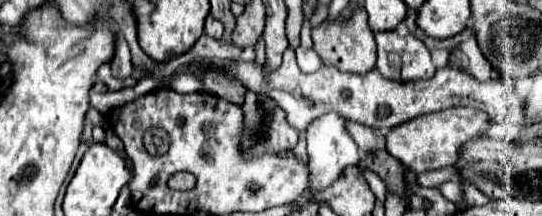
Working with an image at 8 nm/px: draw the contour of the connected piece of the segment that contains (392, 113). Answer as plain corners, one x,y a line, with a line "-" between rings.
472,36
466,40
460,49
465,49
465,52
470,56
470,64
472,62
476,66
477,62
477,68
483,68
485,69
483,72
490,74
488,83
480,83
476,77
449,65
444,69
438,69
434,73
434,77
428,81
408,81
408,83
390,81
390,79
382,77
376,69
372,69
366,75
358,75
358,73
342,73
330,65
322,65
318,71
306,75
296,65
296,57
294,57
292,49
284,51
282,65
266,79
262,77
262,67
254,65
254,61
250,61
250,63
230,61
228,71
230,71
230,75
238,77
242,81
242,85
246,85
250,91
264,93
264,95
272,97
286,111
288,123
292,127
296,127
298,131
304,131
312,119
316,119
328,111
334,111
334,113
342,115
344,119
358,121
362,125
376,127
376,129
392,129
392,127
408,123
416,117
438,113
438,111
444,111
450,107
480,109
480,111
488,113
492,123
514,123
510,119
524,117
526,114
524,101
516,95
515,83
510,79
500,81
498,71
494,71
486,59
478,58
478,56
484,57
484,55
480,51
476,38

